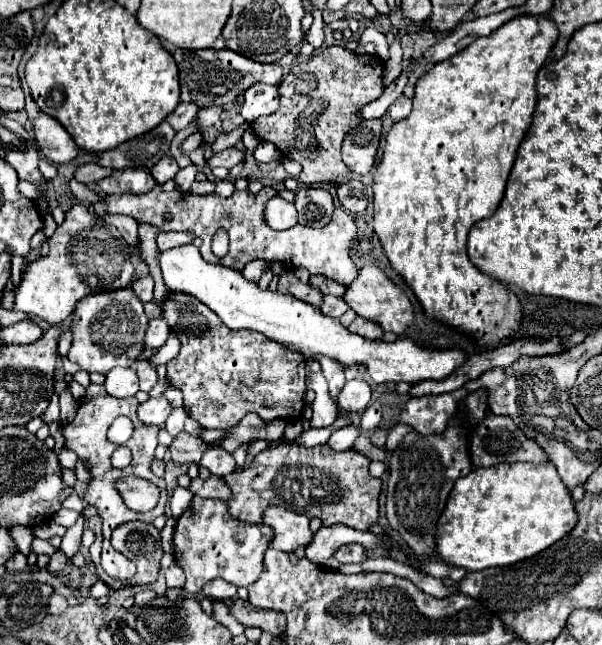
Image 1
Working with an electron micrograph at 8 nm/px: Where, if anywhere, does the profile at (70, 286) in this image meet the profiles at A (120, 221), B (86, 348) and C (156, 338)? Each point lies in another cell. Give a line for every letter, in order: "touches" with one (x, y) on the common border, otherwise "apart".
A: touches (117, 230)
B: touches (95, 293)
C: apart

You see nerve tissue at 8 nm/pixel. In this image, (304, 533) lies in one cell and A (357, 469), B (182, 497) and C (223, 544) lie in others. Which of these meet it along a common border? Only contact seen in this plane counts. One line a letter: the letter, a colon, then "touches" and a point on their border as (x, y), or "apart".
A: touches (285, 508)
B: apart
C: touches (273, 532)

